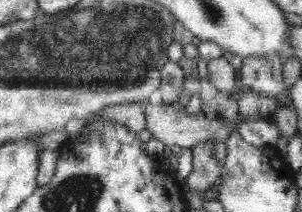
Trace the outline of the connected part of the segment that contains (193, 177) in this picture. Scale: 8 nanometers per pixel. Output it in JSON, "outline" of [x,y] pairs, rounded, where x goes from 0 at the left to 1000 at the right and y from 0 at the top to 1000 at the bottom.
{"outline":[[[666,665],[629,703],[639,807],[626,821],[613,892],[672,920],[728,840],[755,736],[752,693],[725,665]]]}

